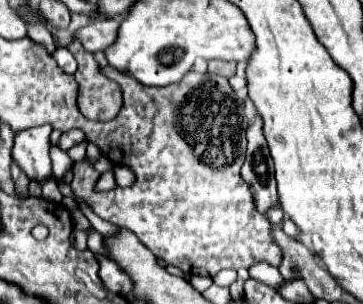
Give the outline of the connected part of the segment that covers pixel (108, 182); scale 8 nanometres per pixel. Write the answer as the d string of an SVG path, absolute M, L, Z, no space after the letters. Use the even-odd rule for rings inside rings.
M110 169L110 171L104 171L102 175L100 175L100 179L98 179L98 183L96 183L96 189L100 189L100 191L109 191L112 189L116 189L118 185L116 185L116 177L114 177L114 171Z

